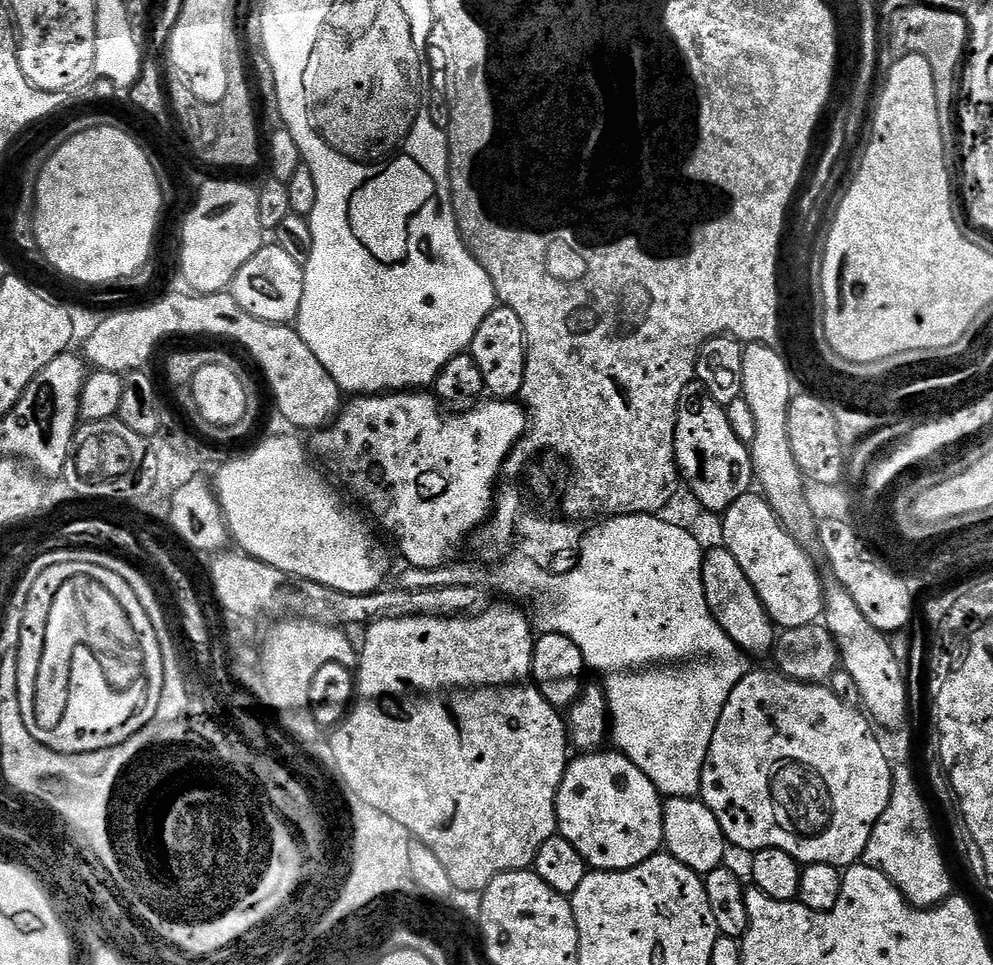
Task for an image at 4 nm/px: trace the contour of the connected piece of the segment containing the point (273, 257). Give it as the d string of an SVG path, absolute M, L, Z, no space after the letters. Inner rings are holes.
M268 242L258 250L258 254L254 254L254 258L250 258L250 262L246 262L246 266L242 266L242 270L238 270L238 274L231 282L230 291L232 297L238 302L238 306L242 306L242 310L246 310L246 314L254 314L254 318L258 318L262 322L291 325L302 306L304 269L301 261L286 254L286 250L282 250L279 243Z

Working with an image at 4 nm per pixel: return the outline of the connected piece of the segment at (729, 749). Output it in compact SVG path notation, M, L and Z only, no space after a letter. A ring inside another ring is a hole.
M749 670L742 682L734 686L726 706L722 710L722 718L718 718L718 726L714 726L714 738L710 742L710 750L706 754L706 762L702 770L699 799L718 818L718 826L722 826L724 839L729 845L741 848L747 854L755 854L762 850L777 848L786 850L790 858L794 858L802 866L810 864L829 864L841 870L857 863L863 857L871 832L882 817L883 811L890 802L892 788L892 765L890 756L879 746L877 733L872 733L873 725L863 711L846 703L823 683L804 683L792 680L779 670L773 672L756 672Z

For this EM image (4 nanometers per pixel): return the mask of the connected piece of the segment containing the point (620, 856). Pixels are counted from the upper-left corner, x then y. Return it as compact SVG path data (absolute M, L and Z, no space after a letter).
M597 750L587 754L580 754L569 763L568 769L564 772L564 777L560 783L560 789L556 795L556 822L558 825L559 835L566 838L566 842L570 842L570 846L574 846L574 850L578 850L578 854L582 854L584 861L588 863L589 869L599 870L602 872L621 872L622 870L630 870L634 866L638 866L642 862L646 862L651 856L657 855L664 848L664 805L660 791L654 786L654 782L650 782L650 778L646 778L646 774L642 774L642 770L638 770L638 766L634 766L634 762L630 762L630 758L626 758L624 753L619 750Z

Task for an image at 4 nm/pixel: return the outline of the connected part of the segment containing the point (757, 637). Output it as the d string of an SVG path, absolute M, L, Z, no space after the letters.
M723 546L708 548L704 553L702 566L702 586L706 590L706 602L722 630L739 646L740 651L753 657L764 656L776 647L778 629L762 606L754 586L750 586L750 578L746 578L746 570L738 566L738 558L730 554Z

